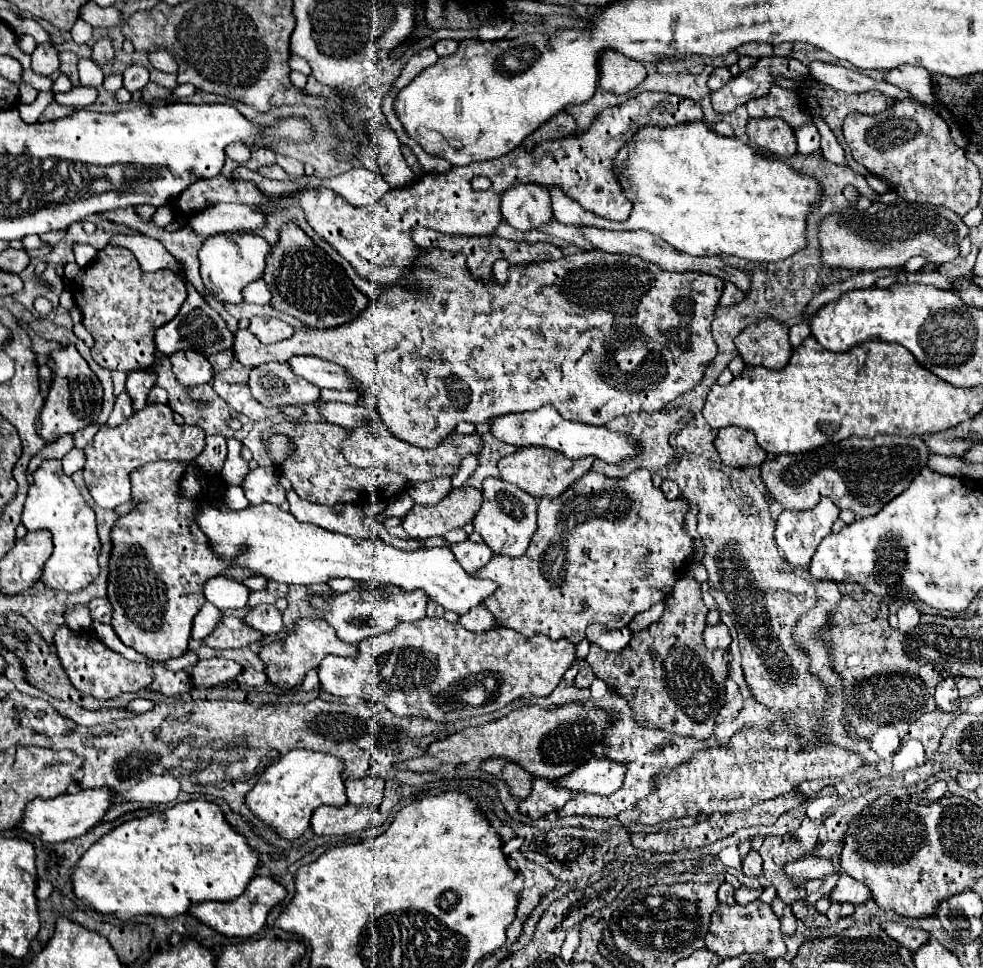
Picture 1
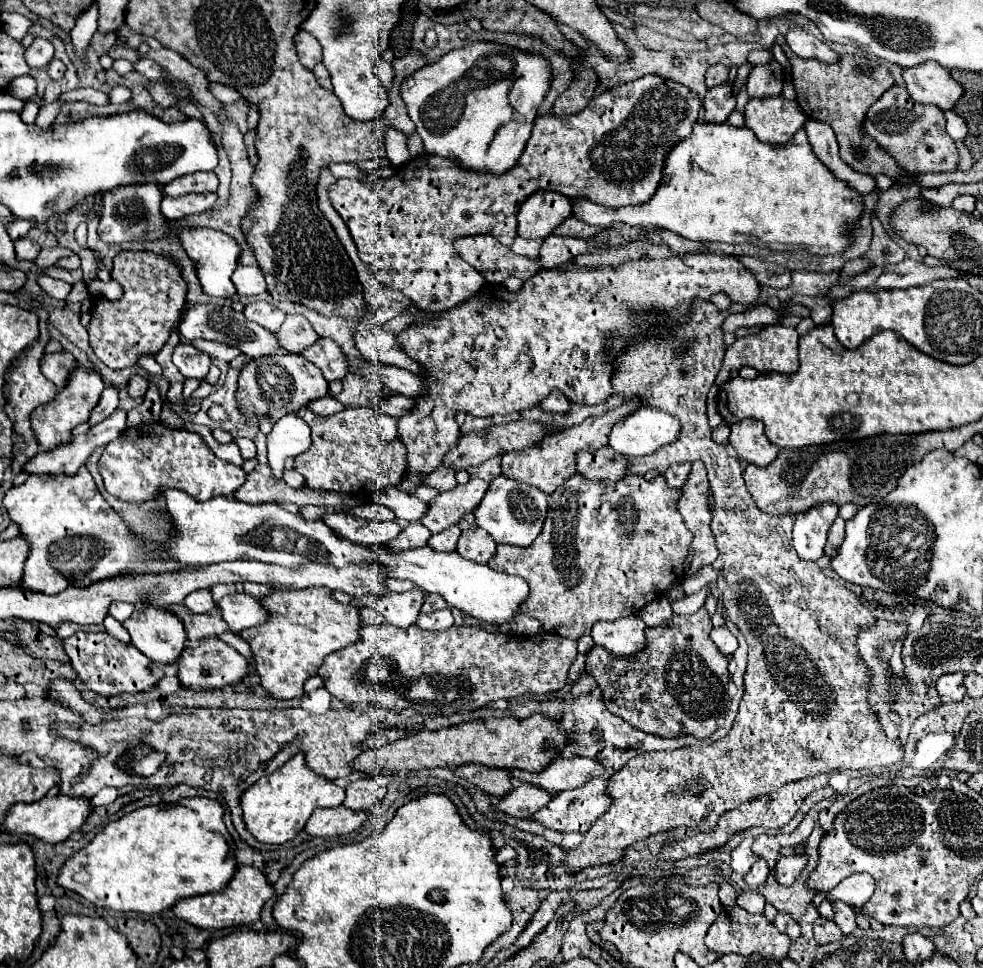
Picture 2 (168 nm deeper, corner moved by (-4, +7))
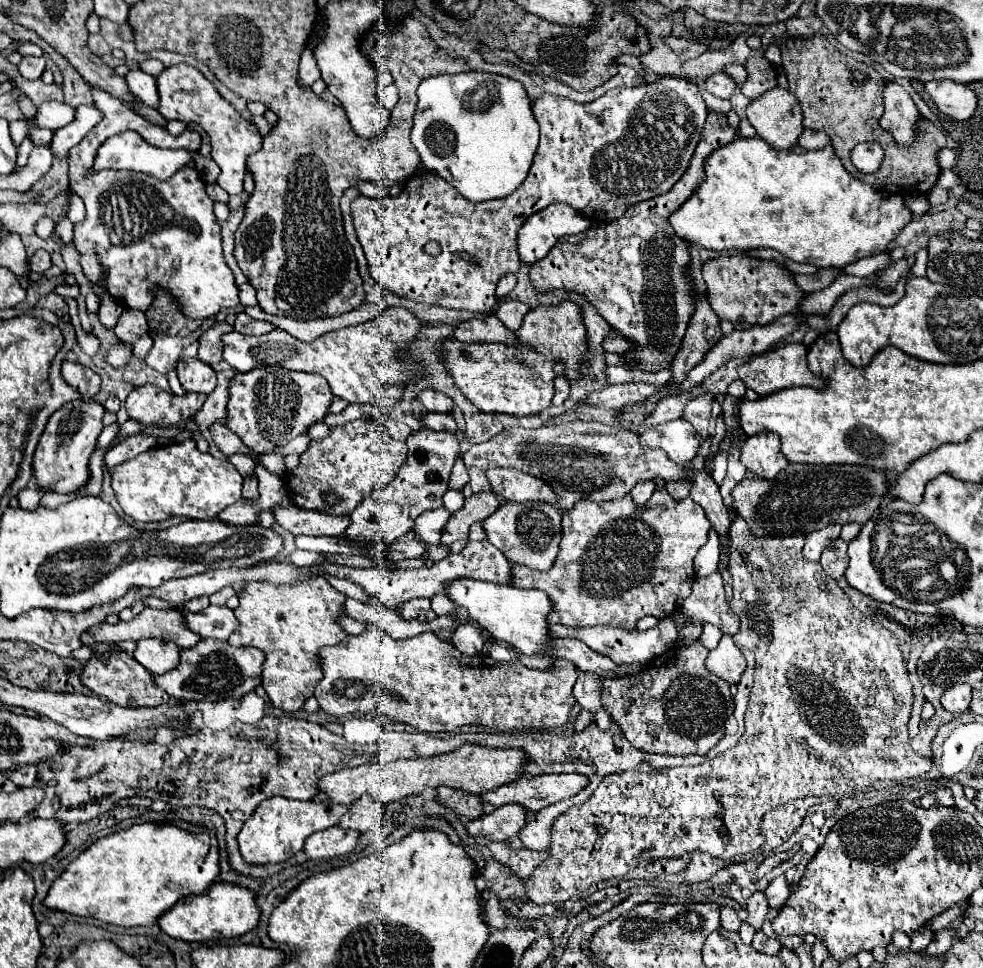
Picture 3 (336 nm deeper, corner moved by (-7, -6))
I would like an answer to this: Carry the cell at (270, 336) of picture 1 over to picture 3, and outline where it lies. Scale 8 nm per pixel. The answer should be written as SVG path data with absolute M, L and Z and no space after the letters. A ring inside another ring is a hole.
M244 311L236 315L236 323L234 323L234 329L244 333L244 335L264 335L264 333L270 333L272 329L276 329L272 323L268 321L258 321L258 319L252 319L248 317Z

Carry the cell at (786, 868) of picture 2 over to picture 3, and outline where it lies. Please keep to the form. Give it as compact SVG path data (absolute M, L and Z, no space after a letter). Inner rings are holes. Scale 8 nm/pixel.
M784 875L776 877L768 887L766 887L766 897L768 897L768 905L770 909L778 909L784 905L784 901L790 897L790 883L786 881Z

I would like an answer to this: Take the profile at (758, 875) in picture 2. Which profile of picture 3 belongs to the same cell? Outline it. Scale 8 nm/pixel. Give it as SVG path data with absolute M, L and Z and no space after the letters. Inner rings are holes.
M754 891L750 897L748 897L748 923L756 929L756 931L760 931L760 925L762 925L762 919L764 919L764 915L768 913L768 901L766 901L766 895L764 895L764 891Z

